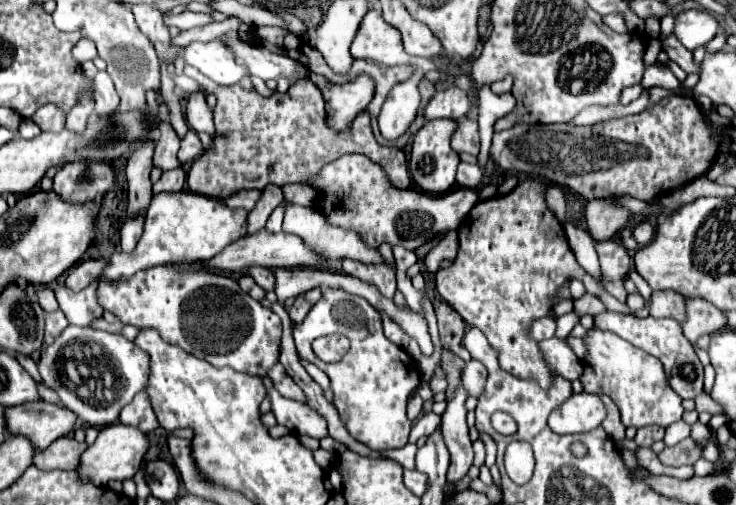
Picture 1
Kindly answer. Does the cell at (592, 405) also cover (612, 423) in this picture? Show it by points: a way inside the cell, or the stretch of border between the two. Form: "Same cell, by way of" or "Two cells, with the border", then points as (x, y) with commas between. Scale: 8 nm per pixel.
Two cells, with the border (598, 394), (599, 397), (602, 399), (602, 402), (604, 403), (604, 406), (607, 410), (606, 419), (604, 420), (604, 423), (602, 425)

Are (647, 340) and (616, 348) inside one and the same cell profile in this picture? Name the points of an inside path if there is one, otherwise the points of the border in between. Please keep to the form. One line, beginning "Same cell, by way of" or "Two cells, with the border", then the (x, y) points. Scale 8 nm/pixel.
Two cells, with the border (594, 327), (599, 328), (601, 331), (612, 332), (612, 334), (631, 342), (636, 348), (641, 348), (649, 355), (655, 356), (663, 364), (666, 375)

